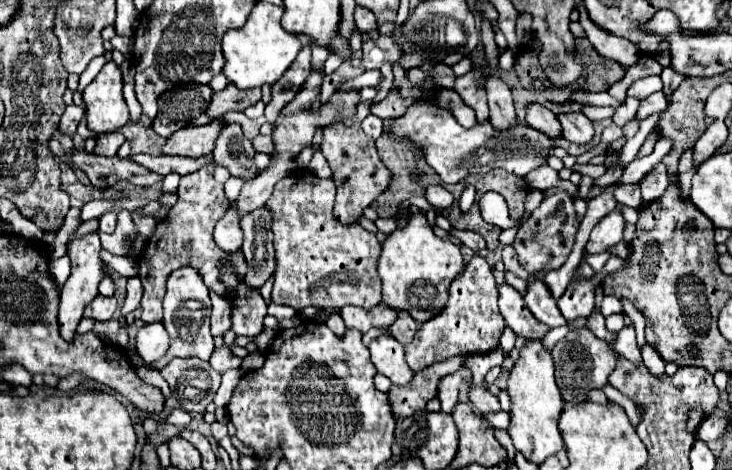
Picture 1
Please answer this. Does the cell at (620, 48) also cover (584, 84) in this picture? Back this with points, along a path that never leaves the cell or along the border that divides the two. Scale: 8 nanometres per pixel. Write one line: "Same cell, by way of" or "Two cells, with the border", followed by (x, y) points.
Two cells, with the border (586, 37), (601, 56), (609, 60), (615, 60), (615, 62), (618, 62), (626, 69)

